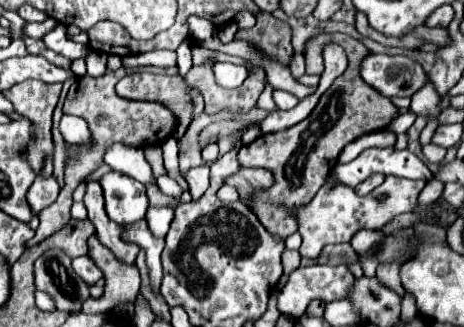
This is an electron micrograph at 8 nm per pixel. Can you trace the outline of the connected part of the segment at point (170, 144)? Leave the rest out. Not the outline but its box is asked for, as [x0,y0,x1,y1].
[162,137,188,191]

